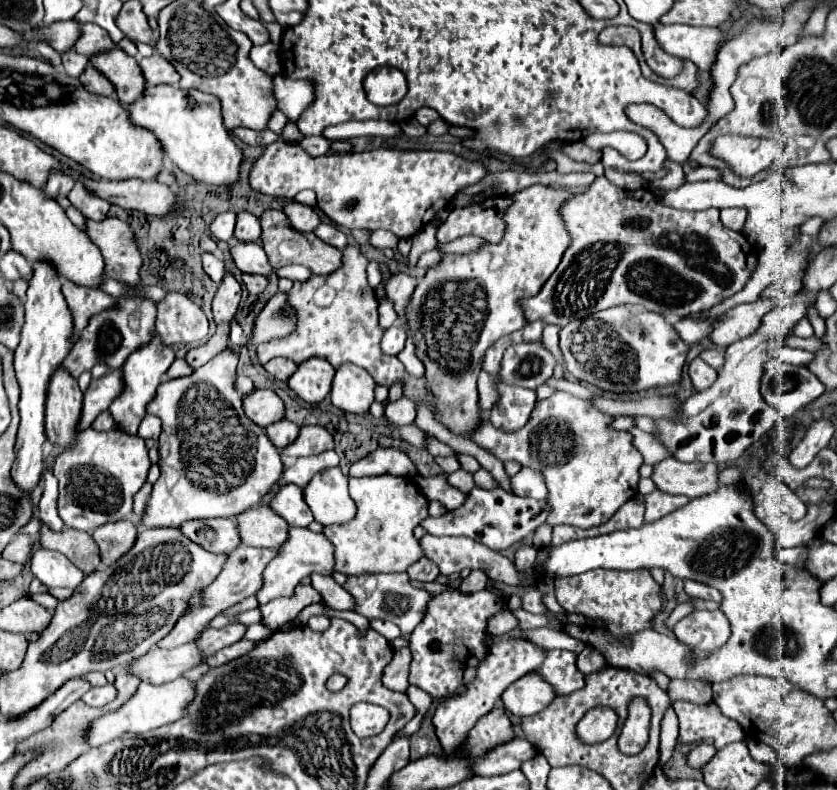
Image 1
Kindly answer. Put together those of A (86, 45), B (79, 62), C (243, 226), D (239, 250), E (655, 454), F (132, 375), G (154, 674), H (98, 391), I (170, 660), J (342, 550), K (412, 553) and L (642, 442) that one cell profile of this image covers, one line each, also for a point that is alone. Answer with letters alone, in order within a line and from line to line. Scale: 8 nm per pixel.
A
B
C
D
E L
F
G I
H
J K

